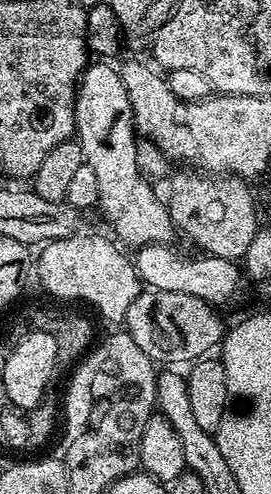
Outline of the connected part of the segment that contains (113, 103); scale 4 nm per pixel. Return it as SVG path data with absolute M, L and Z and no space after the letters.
M89 63L84 69L76 90L76 130L75 139L79 141L84 159L98 178L99 211L104 211L110 227L116 231L115 239L121 245L129 244L132 250L137 250L145 244L163 244L171 241L174 235L172 221L169 220L165 201L156 197L156 192L150 180L138 168L138 133L136 131L136 115L132 113L130 94L126 94L126 86L122 82L119 71L111 68L111 63Z

